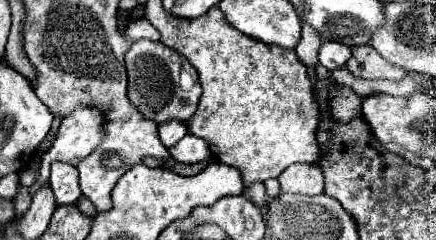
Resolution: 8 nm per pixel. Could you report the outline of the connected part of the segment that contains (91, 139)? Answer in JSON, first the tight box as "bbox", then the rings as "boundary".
{"bbox":[29,107,103,195],"boundary":[[[95,107],[75,109],[69,117],[61,121],[57,139],[53,147],[41,159],[41,177],[29,187],[33,195],[41,186],[49,181],[51,163],[61,161],[69,165],[77,165],[79,159],[87,157],[95,145],[103,139],[103,113]]]}

